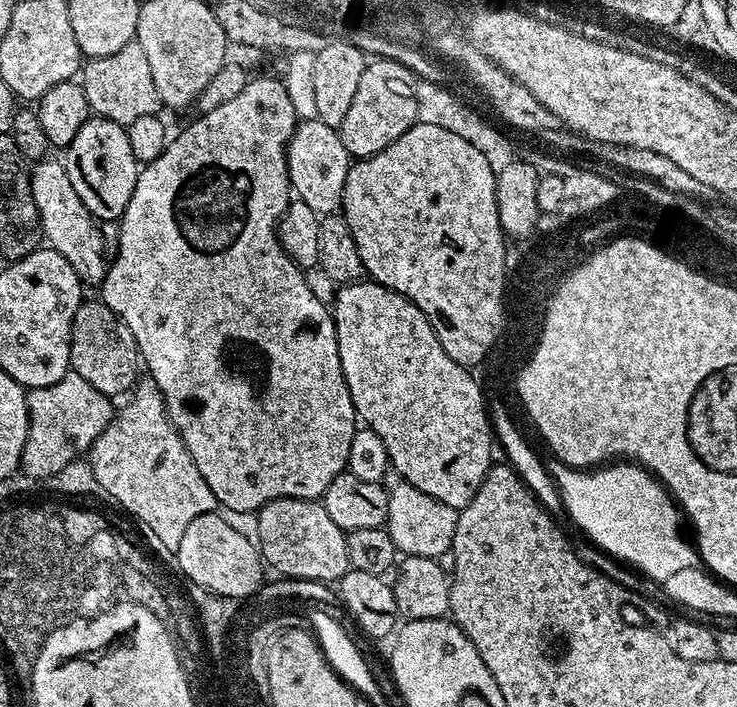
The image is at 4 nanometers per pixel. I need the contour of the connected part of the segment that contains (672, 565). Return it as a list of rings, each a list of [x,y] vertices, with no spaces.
[[[559,458],[549,461],[546,467],[560,492],[564,512],[572,515],[573,522],[609,556],[623,562],[639,575],[657,582],[664,581],[669,574],[680,572],[680,568],[698,563],[697,557],[691,556],[684,549],[684,540],[680,537],[684,532],[684,524],[686,525],[685,513],[660,477],[650,474],[643,463],[632,458],[604,458],[587,466],[569,464]]]

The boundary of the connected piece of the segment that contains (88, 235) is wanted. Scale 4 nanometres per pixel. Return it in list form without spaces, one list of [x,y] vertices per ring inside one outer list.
[[[63,167],[41,171],[36,181],[36,197],[40,211],[40,226],[45,237],[52,239],[55,255],[64,260],[81,285],[103,290],[108,287],[114,271],[114,260],[108,257],[108,236],[104,233],[105,221],[100,219],[86,198],[74,190]]]

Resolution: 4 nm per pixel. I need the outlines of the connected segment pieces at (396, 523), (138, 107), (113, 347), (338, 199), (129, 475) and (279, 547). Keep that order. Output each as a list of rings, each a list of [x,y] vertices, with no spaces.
[[[402,480],[388,492],[385,523],[393,547],[403,555],[422,556],[437,559],[444,552],[453,549],[459,528],[459,511],[450,507],[432,493],[425,492],[419,485]]]
[[[139,42],[126,46],[126,50],[122,50],[122,54],[114,54],[114,58],[99,60],[87,70],[88,77],[83,77],[82,83],[90,94],[93,109],[103,119],[127,126],[138,122],[138,118],[154,116],[161,111],[154,70],[146,50]]]
[[[103,302],[85,303],[76,315],[74,358],[79,371],[88,374],[94,382],[98,382],[98,386],[117,394],[123,394],[135,382],[136,375],[142,372],[134,334],[130,334],[126,322],[122,322],[122,318],[118,318],[118,314],[114,314]]]
[[[323,122],[305,123],[304,128],[300,131],[300,136],[297,138],[295,148],[292,151],[292,177],[294,178],[294,182],[296,183],[296,196],[299,197],[299,199],[303,201],[303,203],[314,206],[314,210],[318,210],[318,214],[325,218],[341,215],[341,213],[345,211],[346,205],[348,203],[348,187],[350,186],[350,182],[352,181],[353,167],[354,157],[352,155],[352,151],[350,151],[348,148],[348,143],[346,143],[344,140],[343,132],[334,130],[330,126],[326,126]]]
[[[127,413],[101,445],[98,465],[113,497],[172,550],[180,549],[194,518],[217,507],[214,490],[206,486],[190,454],[159,415]]]
[[[275,492],[273,496],[262,497],[257,504],[251,505],[252,524],[250,531],[255,536],[262,554],[269,565],[276,568],[287,578],[303,578],[317,582],[328,582],[344,567],[344,538],[340,525],[335,524],[320,505],[319,499],[312,496],[295,496],[289,492]]]

